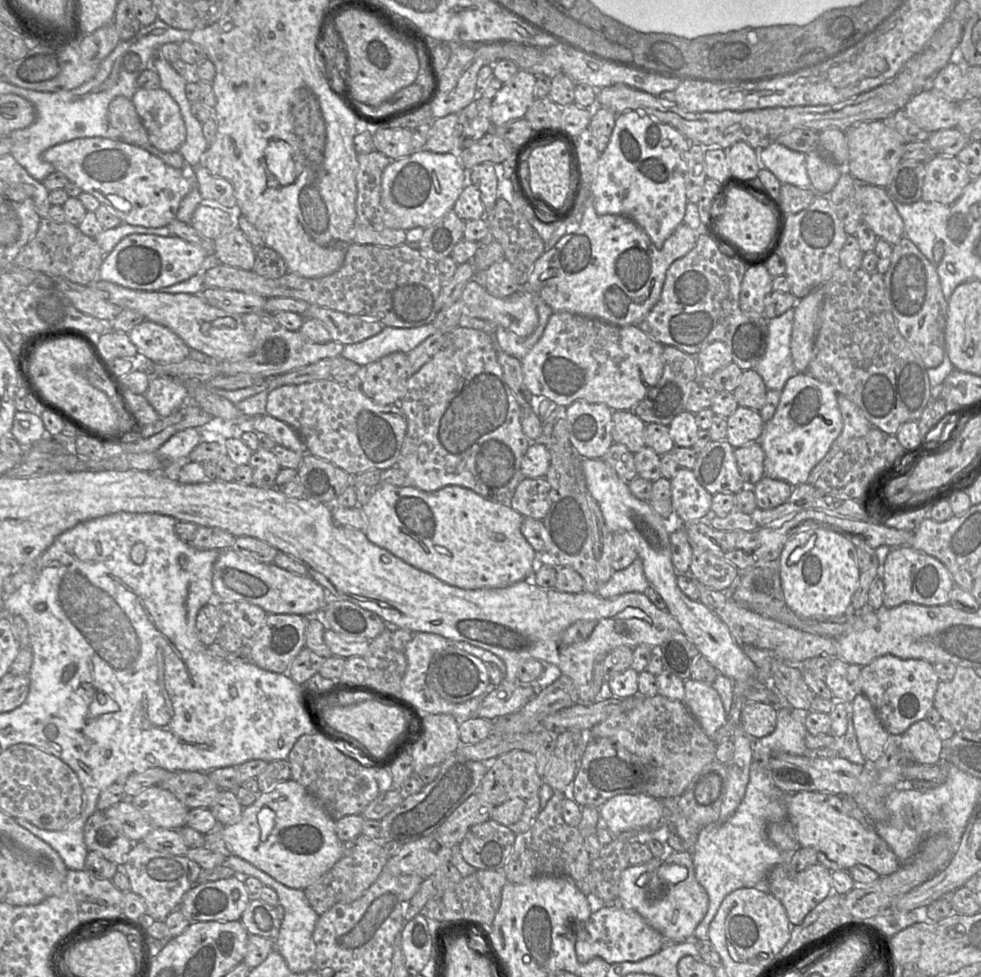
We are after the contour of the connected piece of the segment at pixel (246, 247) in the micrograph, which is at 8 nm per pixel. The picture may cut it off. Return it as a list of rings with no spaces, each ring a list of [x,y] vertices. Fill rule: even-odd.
[[[237,226],[218,236],[213,249],[219,263],[246,271],[253,269],[256,251]]]

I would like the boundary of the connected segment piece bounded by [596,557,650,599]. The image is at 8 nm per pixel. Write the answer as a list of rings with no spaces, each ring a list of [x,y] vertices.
[[[638,557],[627,568],[614,571],[605,584],[599,585],[596,593],[602,598],[610,599],[630,592],[644,593],[649,585],[643,562]]]

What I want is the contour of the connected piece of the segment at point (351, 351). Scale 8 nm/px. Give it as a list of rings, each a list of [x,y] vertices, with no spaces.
[[[432,323],[416,328],[384,327],[373,337],[344,346],[340,356],[364,367],[394,352],[407,354],[436,331]]]

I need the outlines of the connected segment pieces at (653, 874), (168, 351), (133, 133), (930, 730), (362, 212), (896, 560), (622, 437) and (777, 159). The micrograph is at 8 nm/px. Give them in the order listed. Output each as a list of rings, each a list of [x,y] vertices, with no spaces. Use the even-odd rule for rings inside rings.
[[[675,852],[666,859],[654,858],[641,865],[630,865],[620,877],[617,904],[638,913],[668,943],[692,940],[694,931],[705,917],[709,897],[696,880],[692,852]]]
[[[144,320],[128,333],[137,351],[153,362],[179,363],[189,357],[190,348],[173,331],[150,320]]]
[[[115,97],[108,107],[108,122],[118,132],[118,139],[143,149],[150,144],[147,131],[131,99]]]
[[[925,719],[913,723],[899,738],[903,760],[917,764],[938,764],[943,741],[933,725]]]
[[[374,150],[365,154],[357,154],[358,171],[356,175],[357,198],[356,220],[353,226],[353,243],[371,244],[383,247],[395,247],[406,242],[406,231],[396,227],[392,218],[381,204],[381,179],[385,167],[390,163],[383,153]]]
[[[911,546],[892,548],[881,567],[884,583],[883,606],[894,608],[903,603],[938,606],[949,603],[954,581],[947,568],[936,558]]]
[[[632,410],[613,411],[612,421],[614,443],[624,445],[632,453],[636,453],[646,446],[646,423]]]
[[[774,142],[759,151],[761,167],[769,170],[781,184],[812,189],[806,169],[806,154]]]

